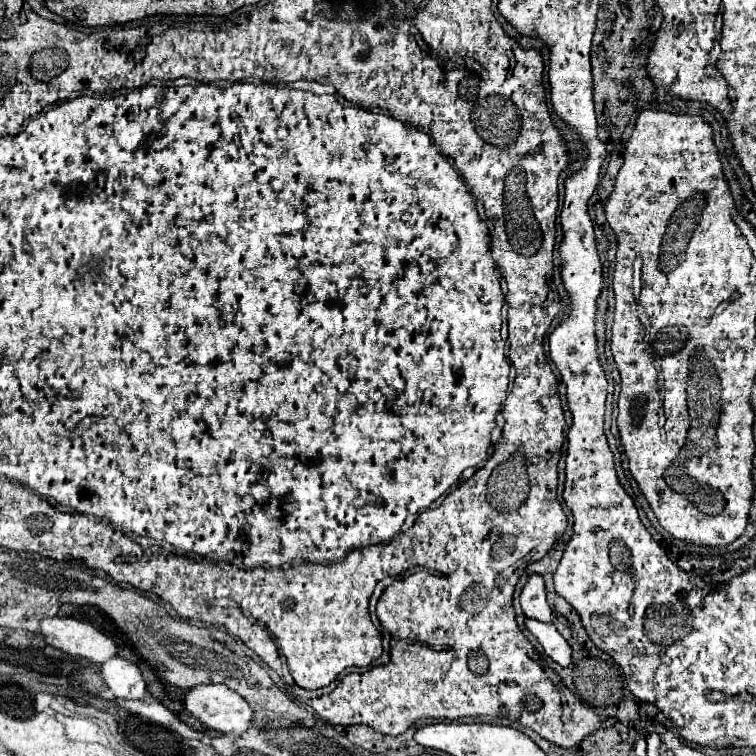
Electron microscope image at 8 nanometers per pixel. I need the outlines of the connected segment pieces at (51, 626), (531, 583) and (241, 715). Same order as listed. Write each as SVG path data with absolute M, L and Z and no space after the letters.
M71 616L43 618L41 634L49 646L87 658L95 664L103 664L117 654L117 646L109 636L101 634L89 622L81 622Z
M539 574L529 576L529 580L521 592L521 608L523 608L523 614L527 618L539 620L539 622L553 620L551 608L549 608L547 598L545 598L545 582Z
M199 684L189 688L183 706L207 728L221 734L239 736L249 728L253 720L253 710L249 704L225 684Z

